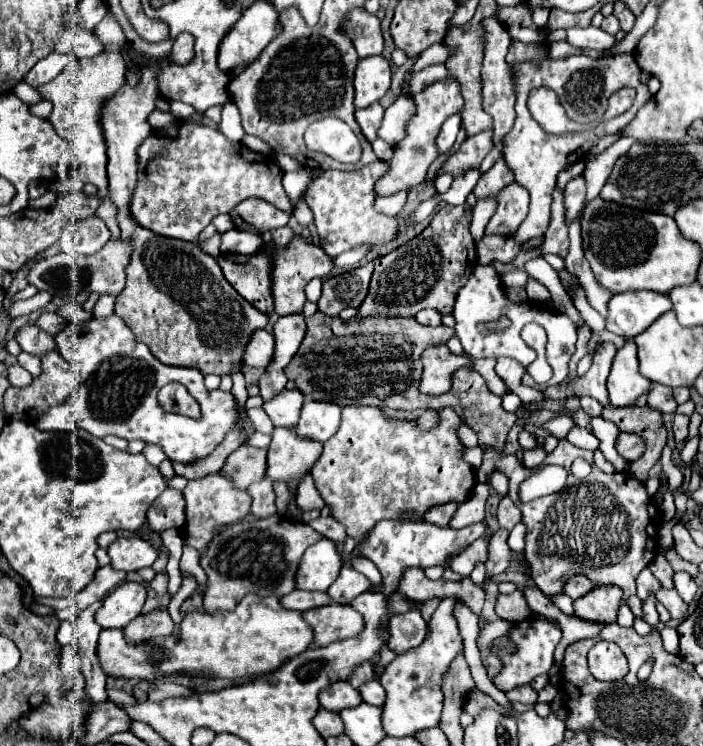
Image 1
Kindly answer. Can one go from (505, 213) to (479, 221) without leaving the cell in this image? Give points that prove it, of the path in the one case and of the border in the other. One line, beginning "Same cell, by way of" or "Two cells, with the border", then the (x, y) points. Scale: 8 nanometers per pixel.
Two cells, with the border (484, 236), (485, 227), (487, 226), (489, 219), (493, 216), (493, 213), (496, 209), (496, 198)

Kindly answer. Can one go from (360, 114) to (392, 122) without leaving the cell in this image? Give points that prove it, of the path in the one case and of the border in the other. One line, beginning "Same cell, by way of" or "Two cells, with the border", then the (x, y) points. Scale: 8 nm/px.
Two cells, with the border (378, 138), (377, 131), (379, 130), (379, 127), (381, 126), (384, 117), (384, 108)

